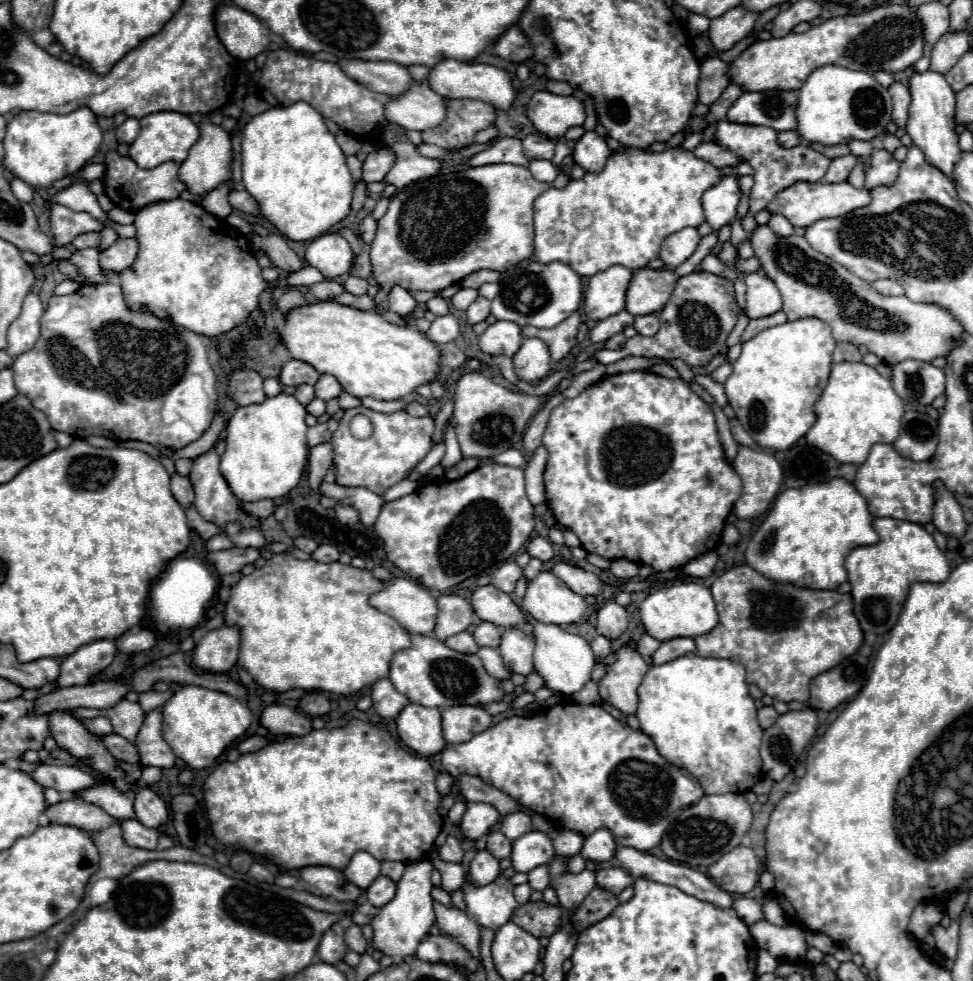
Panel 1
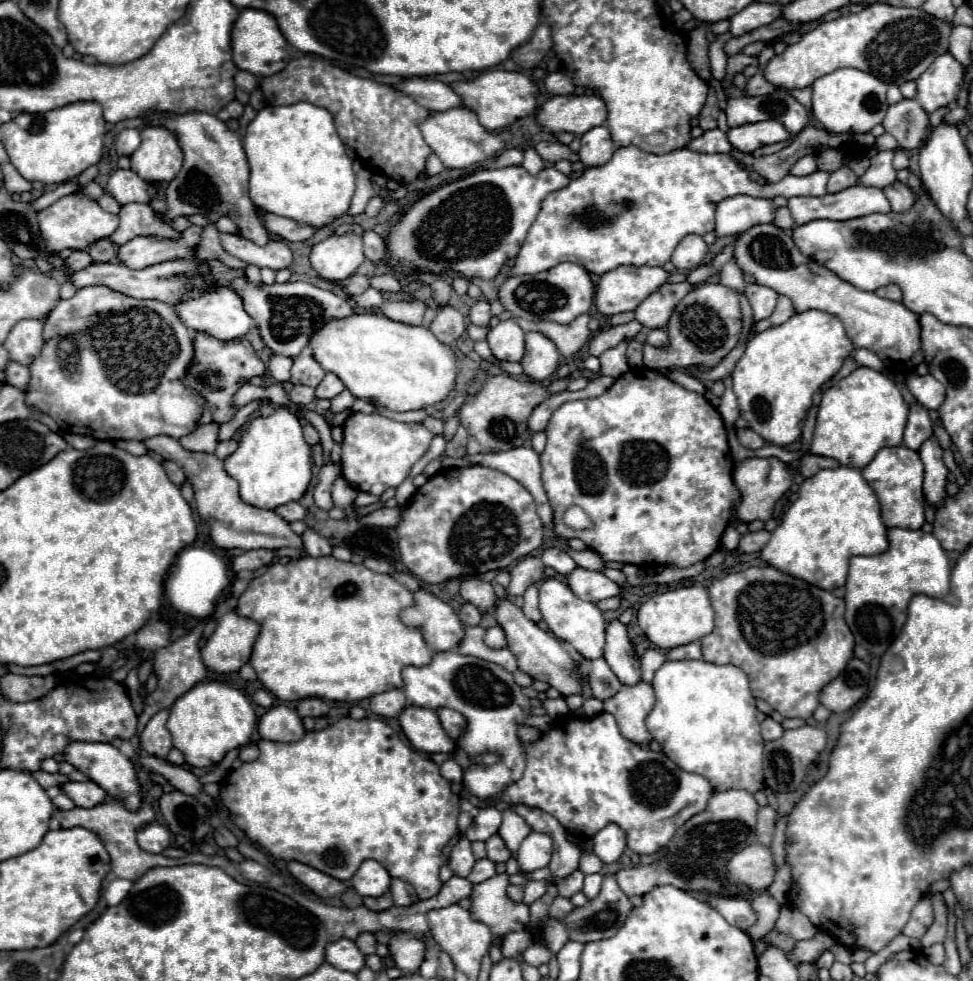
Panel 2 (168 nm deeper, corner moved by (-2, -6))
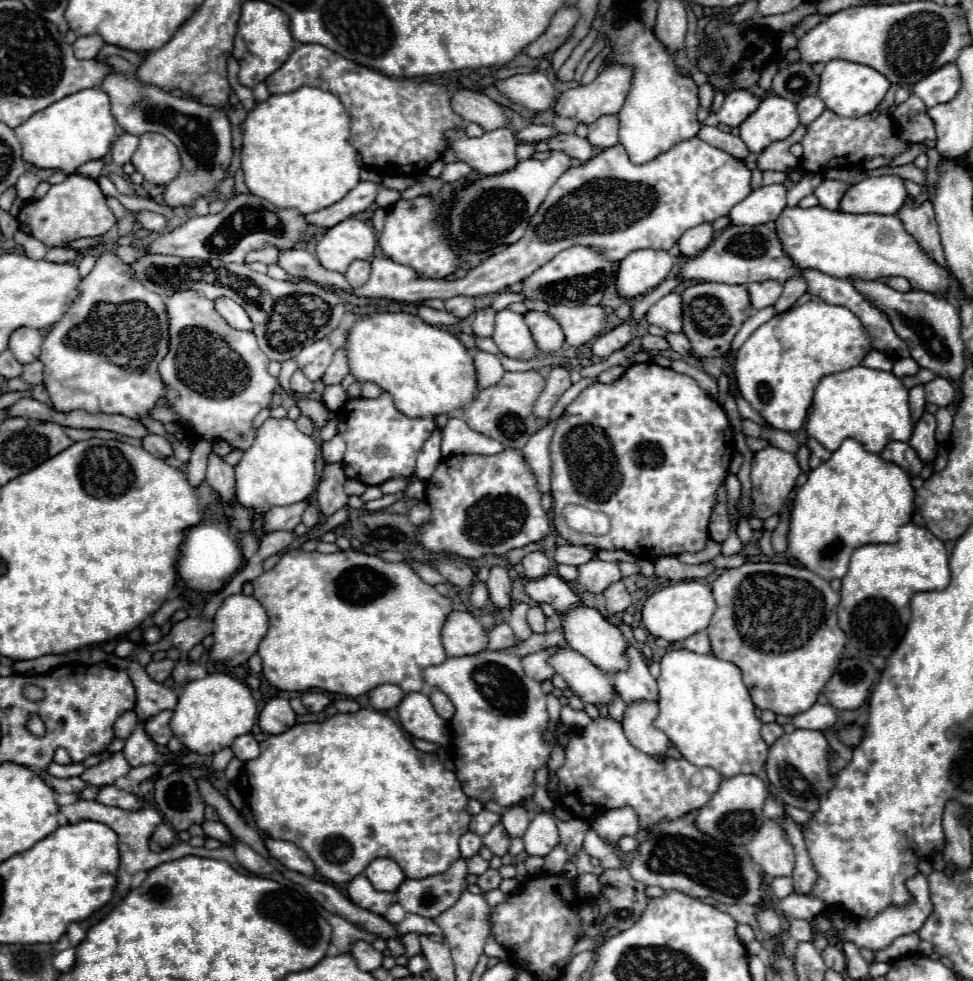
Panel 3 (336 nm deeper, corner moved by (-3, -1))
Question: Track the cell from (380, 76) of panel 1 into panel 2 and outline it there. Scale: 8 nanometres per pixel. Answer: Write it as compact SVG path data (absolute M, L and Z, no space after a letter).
M406 78L398 86L398 90L412 96L416 102L420 102L424 108L428 108L432 112L452 110L456 106L464 108L462 98L452 90L450 84L444 84L444 82L422 80L422 78Z

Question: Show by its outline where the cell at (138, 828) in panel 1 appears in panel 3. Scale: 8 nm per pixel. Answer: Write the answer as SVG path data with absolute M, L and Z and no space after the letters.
M161 823L161 825L157 825L157 829L153 831L151 839L157 841L161 847L169 847L169 845L175 841L175 831L173 831L167 823Z

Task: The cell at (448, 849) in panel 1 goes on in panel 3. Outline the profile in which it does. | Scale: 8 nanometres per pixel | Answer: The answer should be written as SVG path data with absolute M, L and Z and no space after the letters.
M465 833L461 839L459 839L459 849L461 849L461 857L463 859L469 859L469 857L473 857L473 855L477 855L479 853L479 849L481 849L481 837L479 835L475 835L475 833Z

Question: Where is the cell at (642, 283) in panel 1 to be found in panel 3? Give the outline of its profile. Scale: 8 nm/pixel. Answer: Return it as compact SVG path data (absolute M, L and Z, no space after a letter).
M673 291L661 297L655 305L651 305L647 311L647 321L667 331L681 333L681 297L679 293Z

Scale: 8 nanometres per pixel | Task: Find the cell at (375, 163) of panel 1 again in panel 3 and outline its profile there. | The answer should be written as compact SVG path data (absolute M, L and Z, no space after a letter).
M381 187L375 202L378 207L387 208L394 205L399 199L401 199L400 192Z

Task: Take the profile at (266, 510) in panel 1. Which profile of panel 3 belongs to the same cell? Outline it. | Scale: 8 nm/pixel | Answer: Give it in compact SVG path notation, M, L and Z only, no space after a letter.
M307 505L307 509L303 511L303 523L305 523L305 527L311 529L311 527L315 527L319 521L321 521L321 513L317 511L317 507Z

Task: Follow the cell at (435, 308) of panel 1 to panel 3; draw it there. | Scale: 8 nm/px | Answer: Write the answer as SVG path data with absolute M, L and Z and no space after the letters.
M417 197L411 201L399 199L393 207L389 207L385 229L379 235L379 245L383 253L397 263L415 267L423 277L429 279L445 279L453 275L457 269L457 253L437 225L439 211L441 203L431 201L429 197Z

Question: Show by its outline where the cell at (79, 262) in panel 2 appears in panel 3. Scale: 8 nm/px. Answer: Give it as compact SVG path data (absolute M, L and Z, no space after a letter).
M71 247L49 249L45 255L45 261L51 261L51 263L73 263L75 259L77 259L77 251Z

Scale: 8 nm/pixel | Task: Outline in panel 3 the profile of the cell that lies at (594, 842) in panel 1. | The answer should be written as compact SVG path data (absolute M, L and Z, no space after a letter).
M621 807L601 813L591 821L591 829L607 843L617 843L625 835L635 835L639 831L639 821L633 809Z

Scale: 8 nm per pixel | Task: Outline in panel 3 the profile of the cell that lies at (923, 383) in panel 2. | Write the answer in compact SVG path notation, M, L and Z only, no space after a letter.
M935 377L933 381L925 383L923 389L925 389L927 401L935 403L937 407L947 407L953 401L953 397L955 397L953 385L947 379L943 379L943 377Z

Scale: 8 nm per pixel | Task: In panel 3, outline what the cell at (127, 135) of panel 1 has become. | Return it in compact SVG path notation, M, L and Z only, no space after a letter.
M123 133L121 137L117 137L117 141L115 141L113 147L111 147L111 157L113 157L113 161L115 161L117 165L125 165L125 163L131 159L131 155L135 153L137 145L139 145L139 137L137 137L137 135Z

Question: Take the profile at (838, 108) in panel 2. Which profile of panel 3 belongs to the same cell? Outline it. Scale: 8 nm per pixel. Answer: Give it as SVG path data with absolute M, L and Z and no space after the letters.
M835 59L829 61L821 73L821 83L819 83L819 91L817 97L825 103L825 107L833 113L837 113L839 117L863 117L869 115L885 97L885 93L889 91L891 83L875 69L867 67L867 65L859 65L859 63L851 63L851 61L843 61L843 59Z

